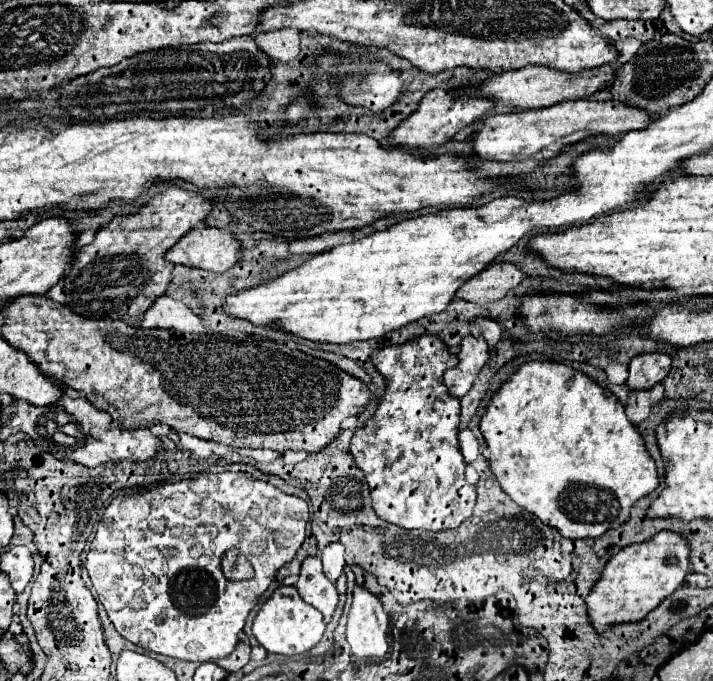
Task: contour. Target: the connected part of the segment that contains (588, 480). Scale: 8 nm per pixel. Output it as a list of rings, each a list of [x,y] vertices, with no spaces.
[[[532,360],[532,362],[524,362],[492,396],[486,412],[480,418],[480,432],[486,440],[486,446],[490,450],[490,470],[496,476],[496,480],[500,482],[500,488],[524,510],[532,512],[536,518],[540,518],[544,524],[556,528],[562,536],[566,538],[598,538],[604,532],[622,526],[628,516],[630,516],[630,508],[634,506],[636,500],[640,500],[642,496],[650,494],[656,486],[658,486],[658,474],[656,474],[656,464],[654,458],[648,454],[648,450],[644,448],[644,440],[638,434],[636,426],[626,418],[624,414],[624,406],[618,402],[618,398],[602,388],[600,384],[596,384],[590,376],[586,376],[580,370],[574,370],[566,364],[558,364],[558,362],[550,362],[550,360]]]

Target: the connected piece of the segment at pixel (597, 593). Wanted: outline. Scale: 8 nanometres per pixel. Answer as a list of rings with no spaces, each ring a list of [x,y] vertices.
[[[662,530],[650,540],[626,546],[616,556],[612,556],[600,580],[586,596],[588,616],[594,630],[604,632],[614,624],[644,620],[650,610],[654,610],[666,596],[670,596],[684,582],[686,570],[690,566],[688,554],[688,540],[682,534]]]

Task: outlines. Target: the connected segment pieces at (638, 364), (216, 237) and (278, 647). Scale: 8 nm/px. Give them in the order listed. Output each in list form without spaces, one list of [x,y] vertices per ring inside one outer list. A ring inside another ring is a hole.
[[[652,352],[638,354],[630,360],[630,376],[626,380],[630,390],[650,390],[654,384],[662,382],[670,372],[670,356]]]
[[[194,228],[184,234],[168,252],[166,260],[172,264],[202,268],[210,272],[226,272],[238,262],[240,242],[226,230]]]
[[[278,586],[270,596],[270,600],[258,612],[252,626],[256,640],[268,652],[282,654],[282,656],[298,656],[308,652],[312,646],[320,642],[324,630],[326,630],[326,622],[322,614],[314,606],[306,604],[294,586]]]

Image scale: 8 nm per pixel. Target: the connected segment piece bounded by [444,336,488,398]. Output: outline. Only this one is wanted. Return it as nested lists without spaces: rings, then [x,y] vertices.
[[[466,336],[460,344],[458,360],[460,360],[458,366],[444,372],[444,384],[448,386],[448,390],[454,398],[462,398],[470,390],[478,372],[486,364],[486,360],[488,360],[486,340],[482,336],[478,336],[478,338]]]

